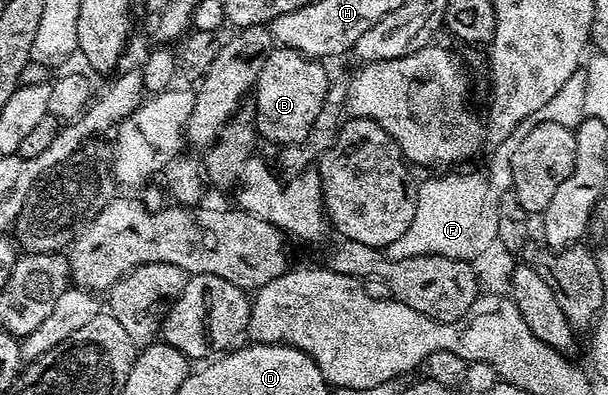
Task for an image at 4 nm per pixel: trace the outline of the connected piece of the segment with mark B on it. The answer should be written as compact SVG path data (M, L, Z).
M272 48L253 90L257 131L264 142L272 141L275 147L299 147L307 140L313 123L317 123L327 90L333 84L323 65L326 64L322 60L292 49Z

